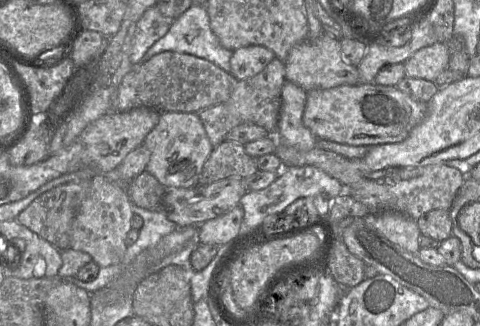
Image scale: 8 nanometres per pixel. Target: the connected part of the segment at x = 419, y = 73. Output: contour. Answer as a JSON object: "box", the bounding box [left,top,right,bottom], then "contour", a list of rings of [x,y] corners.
{"box":[404,42,449,81],"contour":[[[445,42],[421,48],[404,62],[405,77],[435,81],[448,68],[449,53]]]}

